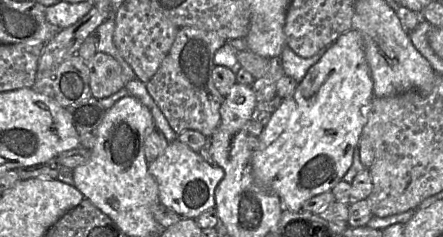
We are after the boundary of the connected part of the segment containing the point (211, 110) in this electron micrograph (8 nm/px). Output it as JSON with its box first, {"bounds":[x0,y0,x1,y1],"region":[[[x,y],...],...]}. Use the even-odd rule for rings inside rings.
{"bounds":[146,27,227,138],"region":[[[193,27],[179,28],[169,53],[162,61],[146,88],[169,125],[178,135],[183,130],[197,130],[210,138],[220,121],[220,107],[224,97],[212,80],[215,52],[227,41],[211,31]]]}

